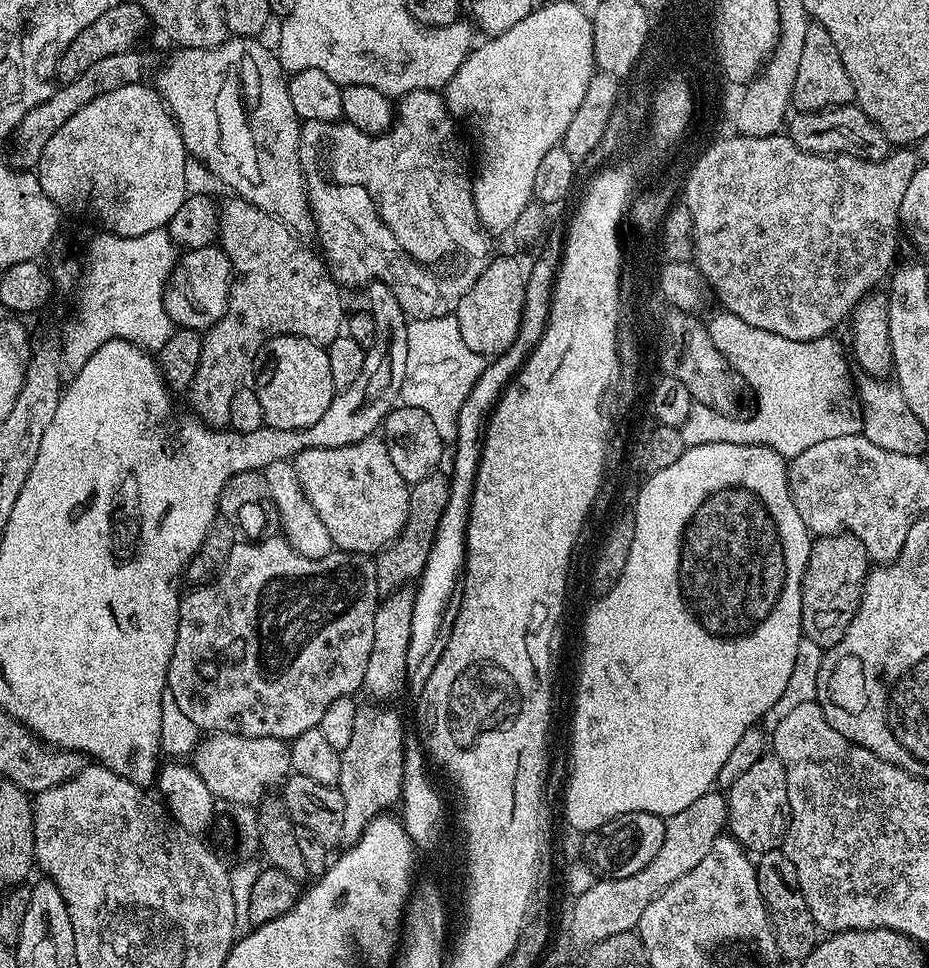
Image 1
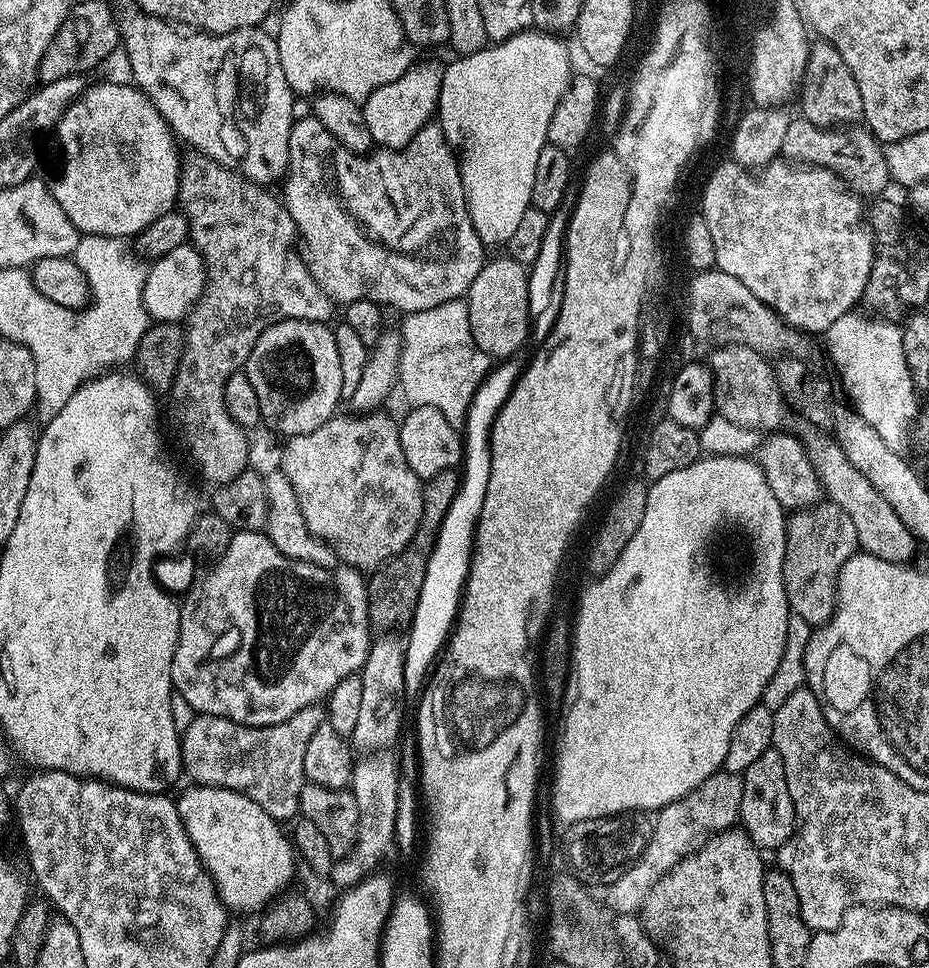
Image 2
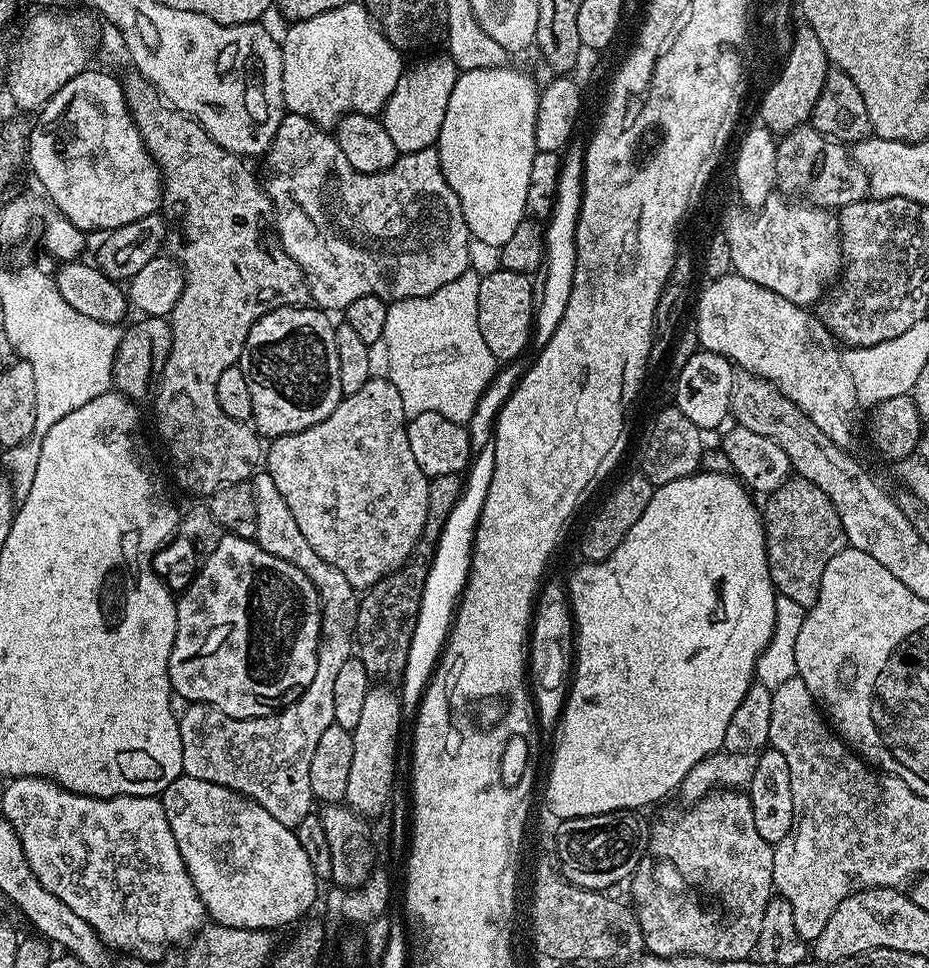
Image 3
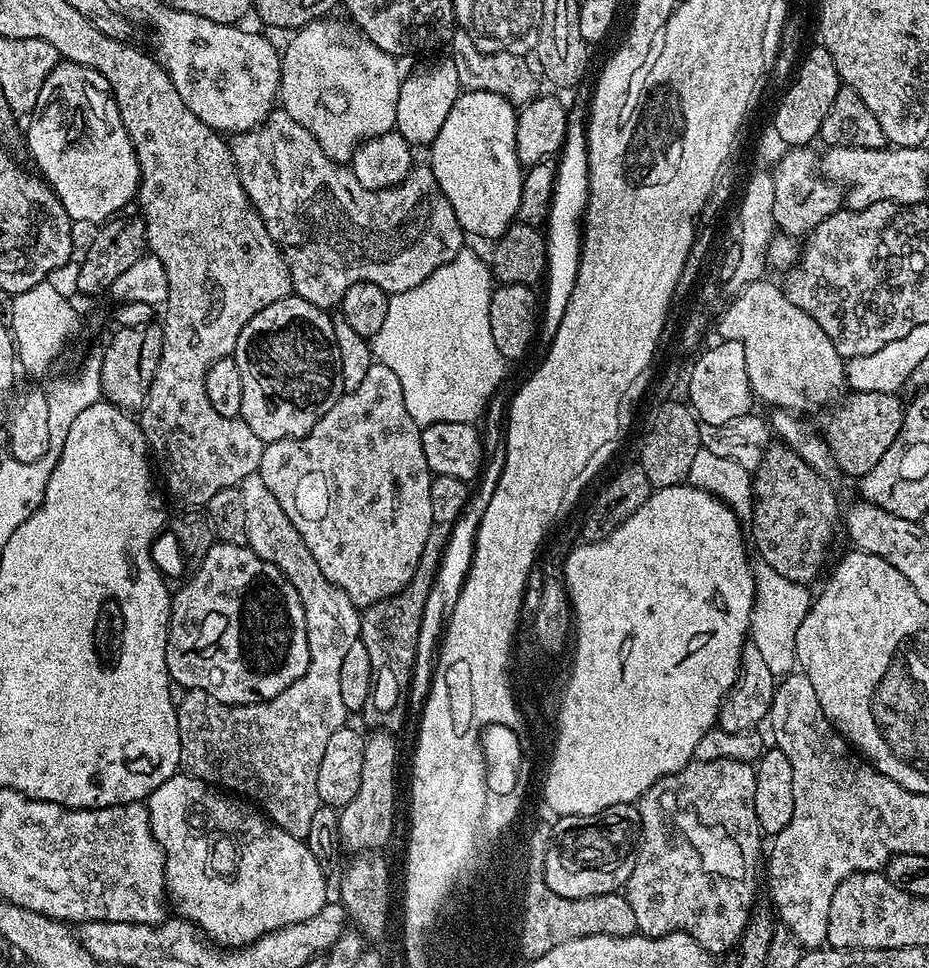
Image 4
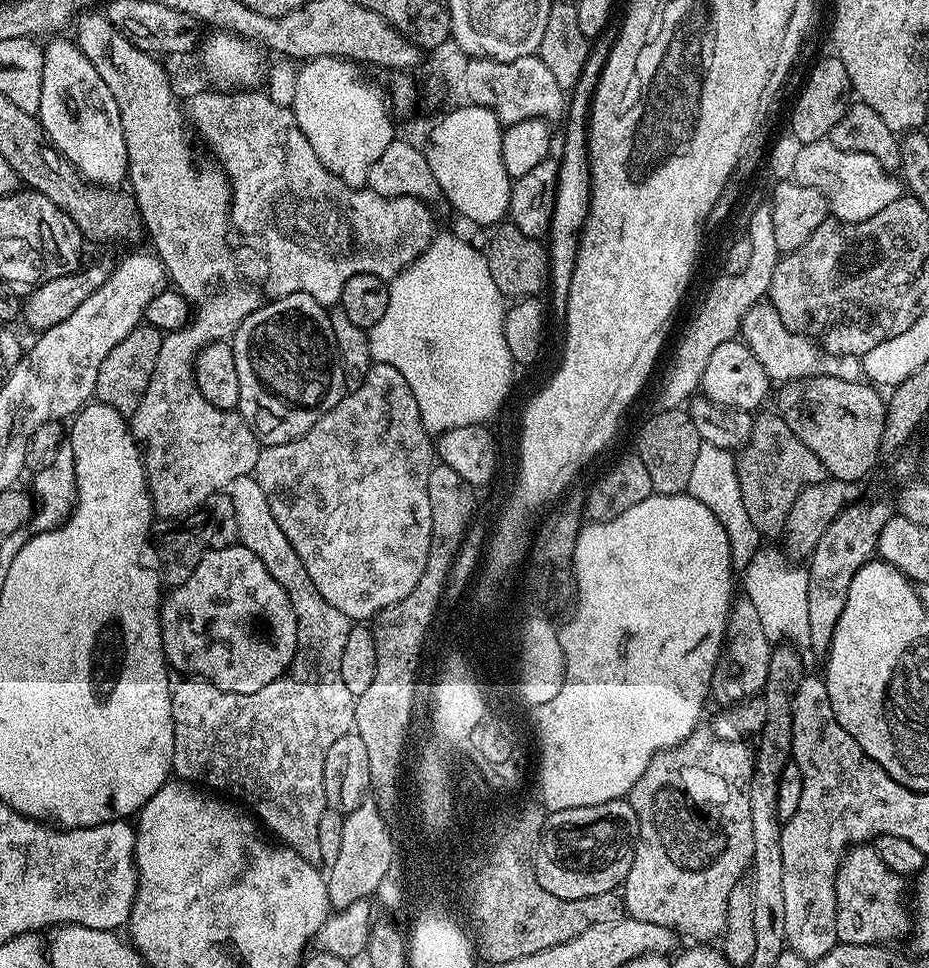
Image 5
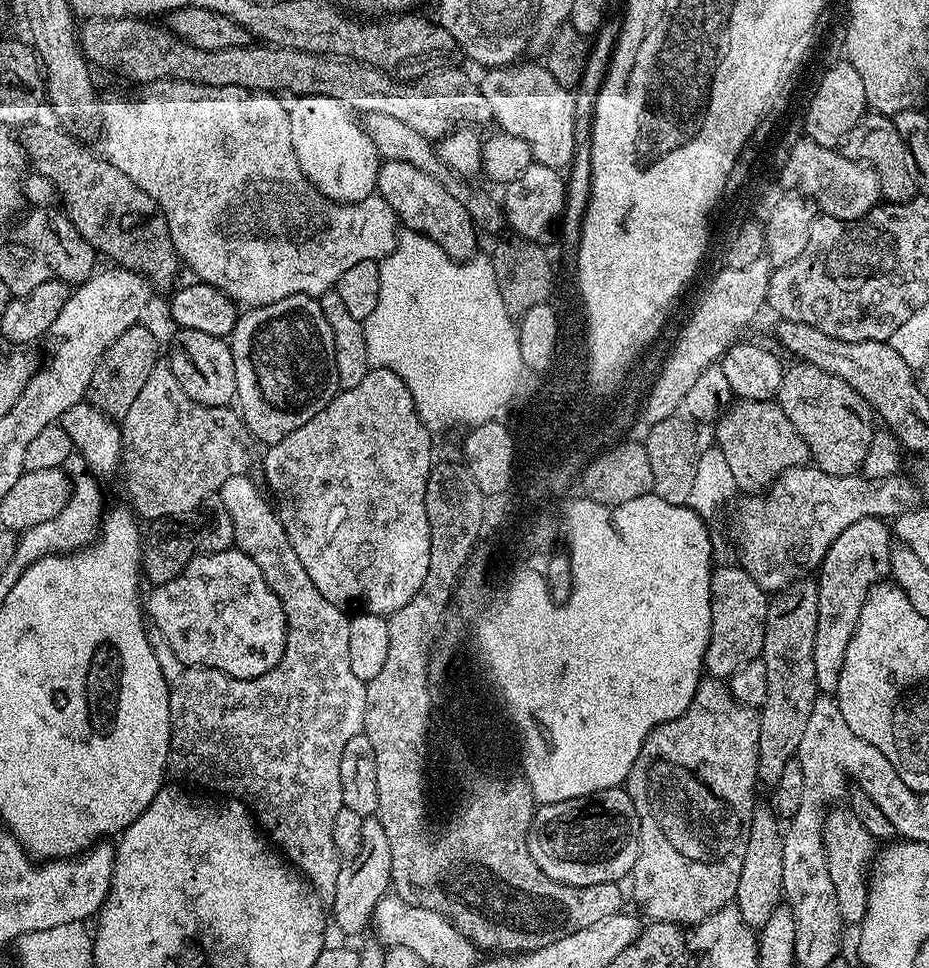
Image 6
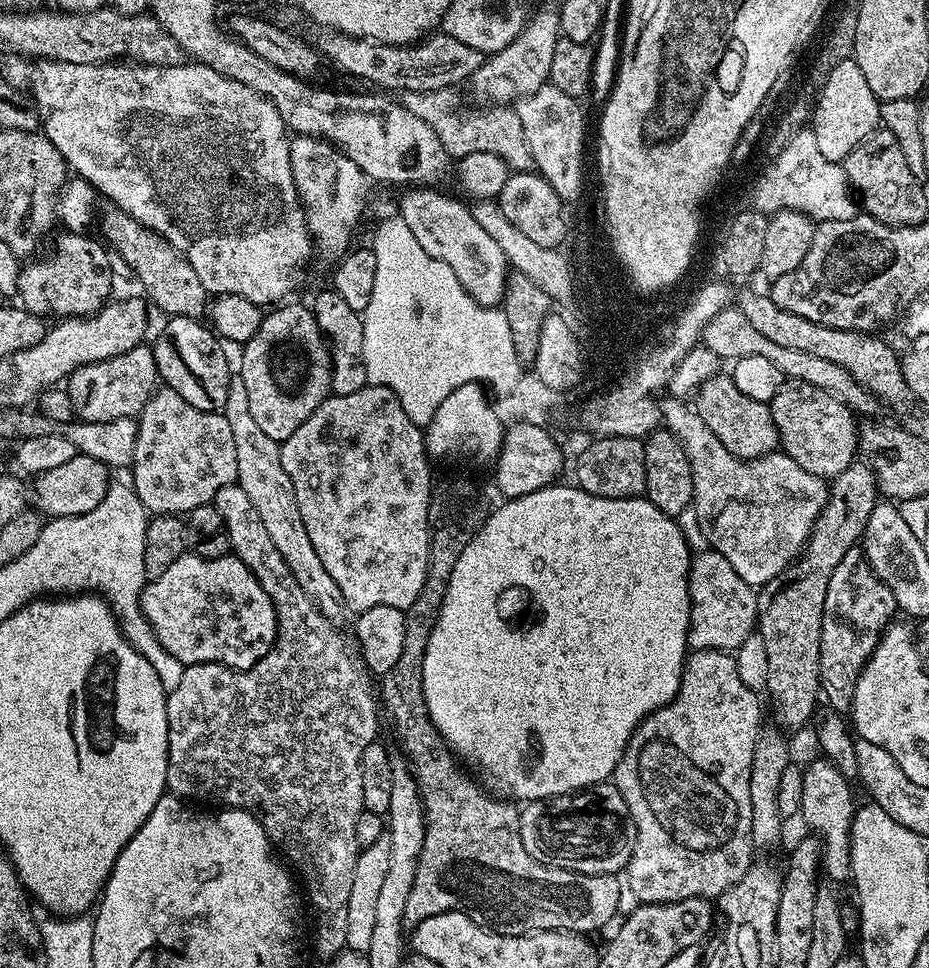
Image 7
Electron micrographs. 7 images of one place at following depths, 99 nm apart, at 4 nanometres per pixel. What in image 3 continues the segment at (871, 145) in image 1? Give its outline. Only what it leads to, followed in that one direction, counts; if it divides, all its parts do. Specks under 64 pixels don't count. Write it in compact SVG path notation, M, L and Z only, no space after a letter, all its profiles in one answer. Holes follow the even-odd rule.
M801 126L779 137L776 146L776 179L779 191L784 191L781 193L785 197L799 198L803 203L811 204L813 208L839 210L869 195L866 174L852 159L851 151L841 141L823 136L817 128L811 126Z

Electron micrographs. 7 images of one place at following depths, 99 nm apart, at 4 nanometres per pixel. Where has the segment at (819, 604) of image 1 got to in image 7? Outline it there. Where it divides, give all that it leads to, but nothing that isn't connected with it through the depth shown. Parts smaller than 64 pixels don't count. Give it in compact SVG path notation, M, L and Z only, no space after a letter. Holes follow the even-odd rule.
M731 375L709 376L703 386L696 389L695 400L694 410L700 415L702 422L706 422L710 430L714 430L718 442L722 442L722 446L726 446L726 450L730 450L730 454L734 454L739 460L753 460L777 451L780 435L774 426L771 407L742 394Z

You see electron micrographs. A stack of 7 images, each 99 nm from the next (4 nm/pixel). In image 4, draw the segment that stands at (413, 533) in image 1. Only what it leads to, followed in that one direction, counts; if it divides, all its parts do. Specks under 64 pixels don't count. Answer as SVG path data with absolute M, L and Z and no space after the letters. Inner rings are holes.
M433 475L430 486L430 538L426 538L426 550L422 550L422 558L418 562L418 570L414 570L414 578L398 594L390 598L382 598L382 602L374 602L360 613L360 640L370 654L370 670L372 671L372 689L366 702L362 719L376 730L396 730L404 724L408 690L412 672L416 669L416 651L418 650L418 634L422 630L422 614L426 606L426 598L430 598L430 590L436 581L436 571L440 569L440 559L444 547L452 533L454 522L462 514L468 504L470 488L465 481L449 476Z

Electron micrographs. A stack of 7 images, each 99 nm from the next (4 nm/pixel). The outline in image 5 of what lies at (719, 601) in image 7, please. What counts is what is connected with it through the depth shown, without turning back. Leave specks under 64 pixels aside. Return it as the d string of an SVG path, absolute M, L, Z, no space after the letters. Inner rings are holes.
M746 598L737 599L728 615L724 651L712 675L711 699L717 700L720 706L731 706L759 697L766 686L766 674L770 674L773 647L762 630L762 622L758 622L758 610L754 610L754 602Z

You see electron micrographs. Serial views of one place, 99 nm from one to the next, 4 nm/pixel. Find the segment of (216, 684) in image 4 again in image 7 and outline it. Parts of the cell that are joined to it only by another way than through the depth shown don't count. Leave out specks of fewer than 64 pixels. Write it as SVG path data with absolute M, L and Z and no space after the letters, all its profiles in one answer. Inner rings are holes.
M185 554L162 574L151 577L140 591L142 610L158 634L158 642L178 662L190 664L225 664L241 670L254 666L276 641L276 611L258 578L234 554L218 558L202 558Z

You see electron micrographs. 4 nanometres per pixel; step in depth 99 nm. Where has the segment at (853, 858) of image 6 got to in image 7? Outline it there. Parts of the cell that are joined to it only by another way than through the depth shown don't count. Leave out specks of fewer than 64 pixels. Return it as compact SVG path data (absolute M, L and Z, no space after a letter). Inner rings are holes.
M827 758L806 764L802 778L802 806L800 816L811 831L820 837L822 872L832 880L847 881L850 876L850 830L857 805L852 804L853 785Z

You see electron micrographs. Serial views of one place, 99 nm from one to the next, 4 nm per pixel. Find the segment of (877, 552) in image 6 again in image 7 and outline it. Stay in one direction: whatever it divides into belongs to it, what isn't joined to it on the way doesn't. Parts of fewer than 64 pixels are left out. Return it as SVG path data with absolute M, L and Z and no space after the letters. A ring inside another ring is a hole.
M853 546L834 566L834 574L830 574L830 586L826 586L826 602L822 610L822 630L820 631L820 691L823 697L827 697L827 707L833 708L835 712L847 713L852 706L854 690L860 677L860 672L864 668L865 662L872 656L872 652L878 646L881 636L884 635L885 628L893 623L897 615L896 599L894 594L874 574L874 570L868 565L868 559L864 557L863 551L859 547Z

